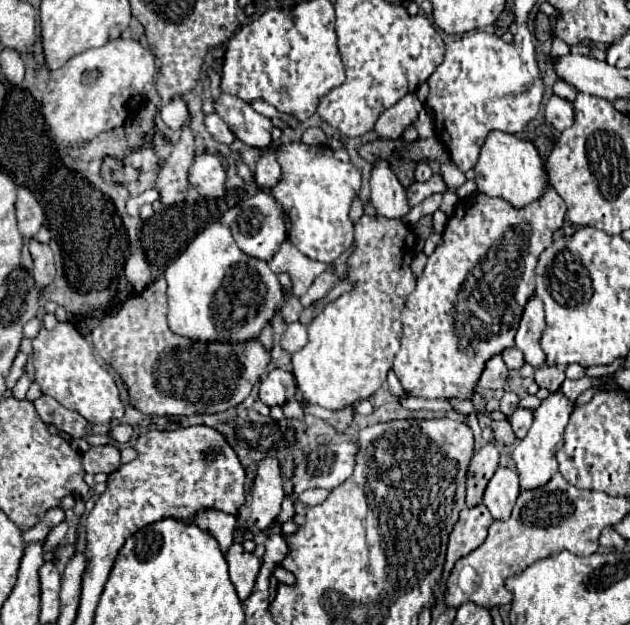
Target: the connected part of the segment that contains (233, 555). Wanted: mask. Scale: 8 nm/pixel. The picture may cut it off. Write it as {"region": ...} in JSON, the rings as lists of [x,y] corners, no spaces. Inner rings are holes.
{"region":[[[233,543],[227,551],[227,563],[229,563],[229,577],[237,589],[237,595],[241,601],[245,601],[255,585],[261,561],[243,549],[243,545]]]}

